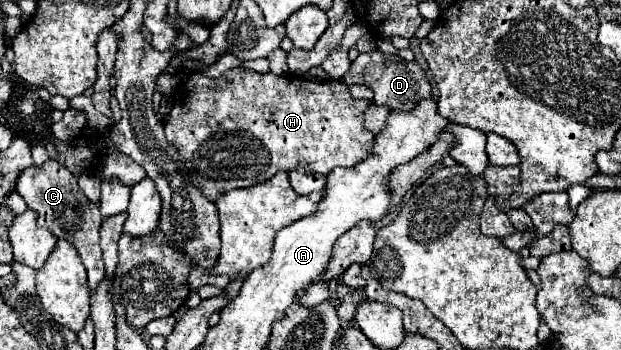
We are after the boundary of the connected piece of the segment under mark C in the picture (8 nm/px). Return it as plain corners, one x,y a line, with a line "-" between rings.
48,160
42,168
32,166
30,170
22,172
22,176
18,178
18,186
16,192
26,200
26,204
38,212
38,224
48,228
54,236
70,240
74,244
74,248
78,250
82,264
88,270
88,288
90,292
94,292
98,288
98,284
102,282
102,278
106,276
104,272
104,262
102,262
102,252
100,252
100,244
98,244
98,230
102,224
102,214
98,210
98,206
86,200
86,196
80,192
78,184
76,184
76,176
69,172
56,160

